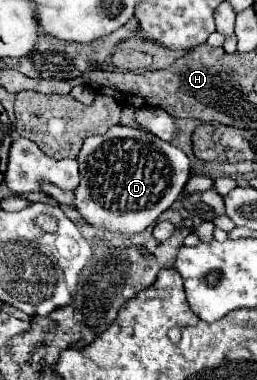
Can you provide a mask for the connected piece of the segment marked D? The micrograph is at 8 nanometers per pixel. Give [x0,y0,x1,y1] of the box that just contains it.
[74,125,190,235]

